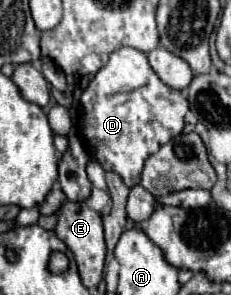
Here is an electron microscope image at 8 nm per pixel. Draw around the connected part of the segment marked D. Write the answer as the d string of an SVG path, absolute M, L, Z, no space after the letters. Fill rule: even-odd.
M120 48L110 54L108 64L98 70L82 92L80 108L90 154L106 172L116 172L132 188L140 182L144 160L182 132L188 102L180 92L162 84L150 68L146 54L134 48Z

